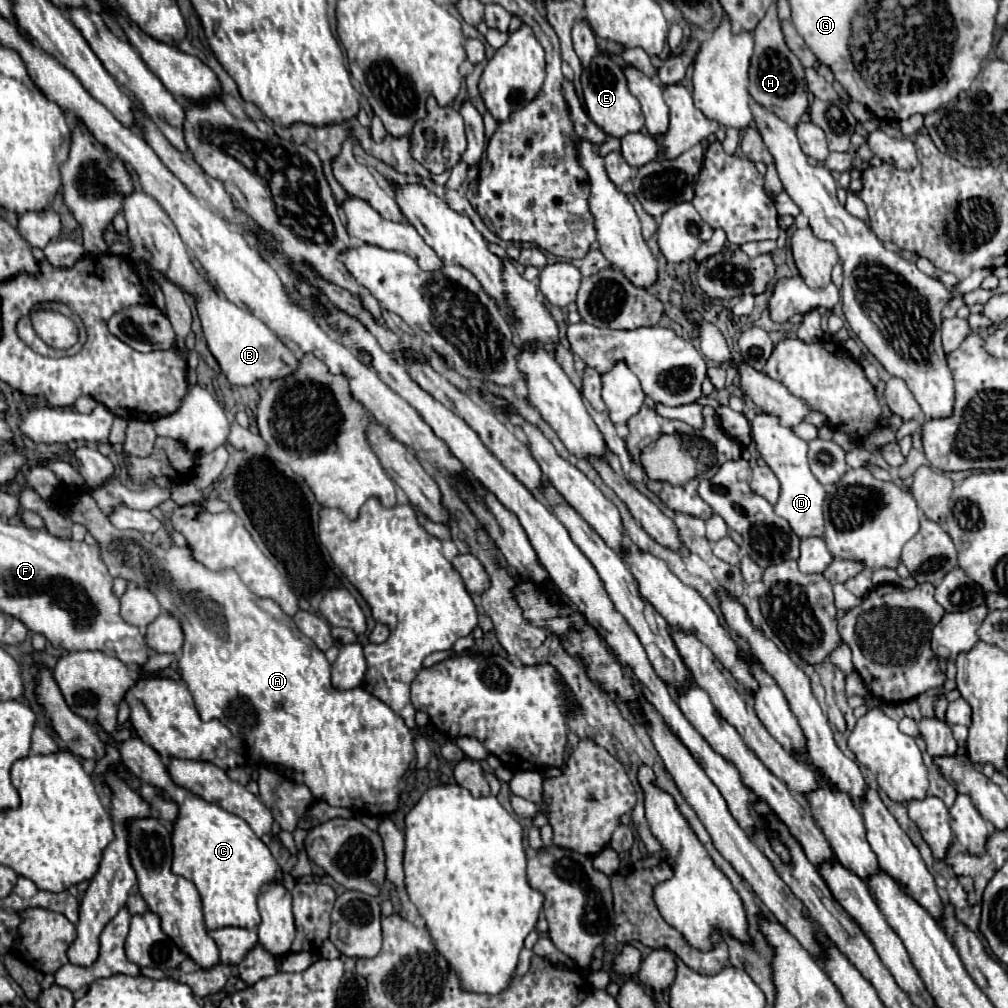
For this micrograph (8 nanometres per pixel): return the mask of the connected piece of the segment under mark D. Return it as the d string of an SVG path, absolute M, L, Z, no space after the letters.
M758 413L752 421L752 439L756 443L756 449L760 457L766 461L766 465L772 469L772 473L780 481L780 499L776 503L776 513L784 517L792 531L800 537L822 537L824 535L824 517L822 517L822 503L824 503L824 487L818 483L818 479L810 473L808 467L808 443L798 439L792 429L780 427L778 419L772 415Z

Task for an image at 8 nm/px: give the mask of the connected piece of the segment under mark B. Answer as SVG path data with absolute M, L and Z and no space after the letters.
M134 191L128 199L124 199L124 217L128 223L128 239L130 239L130 259L146 261L152 269L156 269L166 281L178 285L188 295L194 297L198 317L202 323L202 331L208 343L210 353L216 357L222 373L232 385L254 385L256 381L276 381L294 373L300 365L296 355L278 339L274 331L270 331L260 319L256 319L250 311L244 311L230 303L224 295L214 291L208 279L196 269L188 247L180 239L174 223L164 215L164 209L148 197L144 191Z

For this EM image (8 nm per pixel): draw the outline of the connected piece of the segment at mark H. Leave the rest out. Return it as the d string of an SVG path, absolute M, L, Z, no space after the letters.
M772 5L766 11L766 17L754 29L754 55L750 59L748 75L750 75L748 91L752 99L758 101L768 111L776 113L788 125L794 127L800 121L800 117L808 111L808 87L804 79L804 67L796 59L796 55L792 55L792 51L786 47L776 5Z

